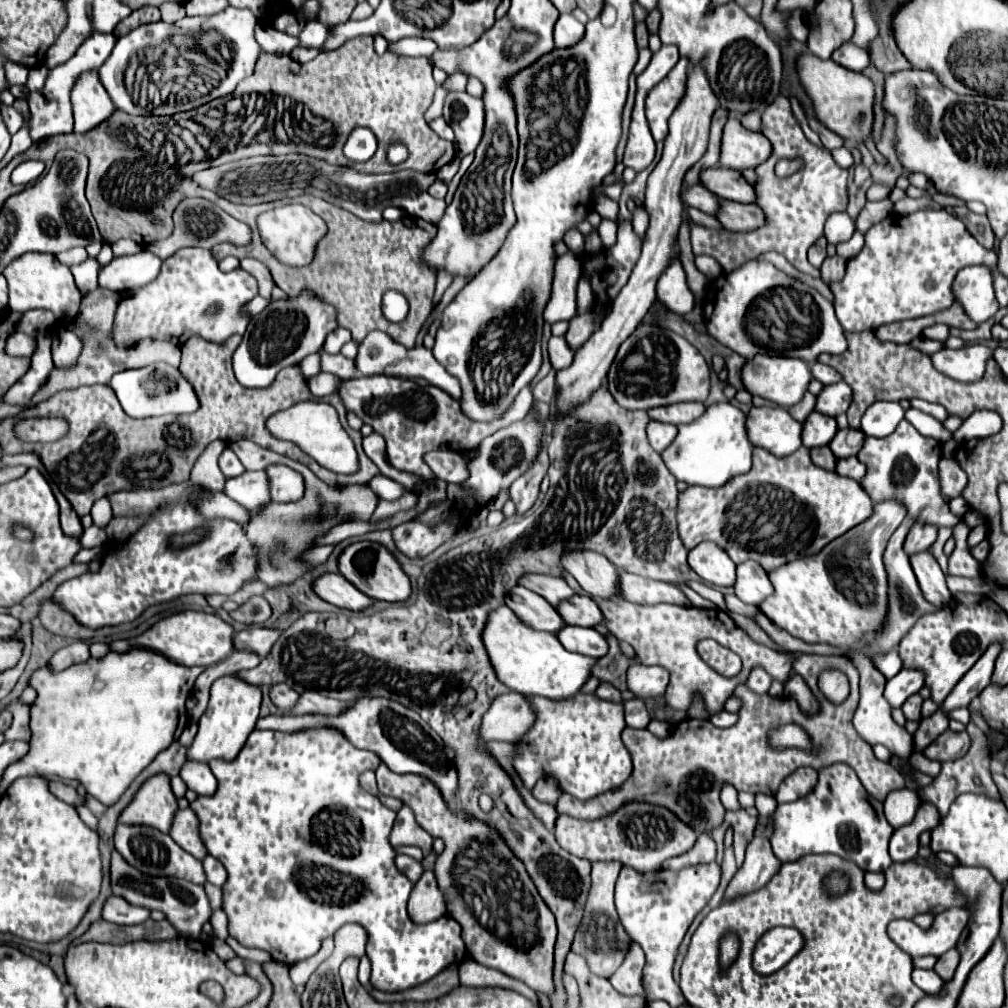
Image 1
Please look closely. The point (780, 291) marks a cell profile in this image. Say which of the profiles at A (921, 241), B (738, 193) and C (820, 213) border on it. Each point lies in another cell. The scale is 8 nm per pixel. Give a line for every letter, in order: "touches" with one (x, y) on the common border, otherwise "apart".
A: touches (837, 318)
B: apart
C: touches (739, 266)

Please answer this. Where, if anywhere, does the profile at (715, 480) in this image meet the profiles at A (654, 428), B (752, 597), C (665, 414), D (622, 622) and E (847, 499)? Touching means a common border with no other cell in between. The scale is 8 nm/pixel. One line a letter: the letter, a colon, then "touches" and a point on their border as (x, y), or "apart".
A: touches (672, 442)
B: apart
C: touches (692, 420)
D: apart
E: touches (730, 478)

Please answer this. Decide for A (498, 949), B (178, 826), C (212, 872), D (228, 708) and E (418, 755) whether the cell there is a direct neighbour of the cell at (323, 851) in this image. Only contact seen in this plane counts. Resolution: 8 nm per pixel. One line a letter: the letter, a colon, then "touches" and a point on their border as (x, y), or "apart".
A: touches (461, 930)
B: touches (199, 830)
C: touches (223, 866)
D: touches (237, 753)
E: touches (322, 728)

